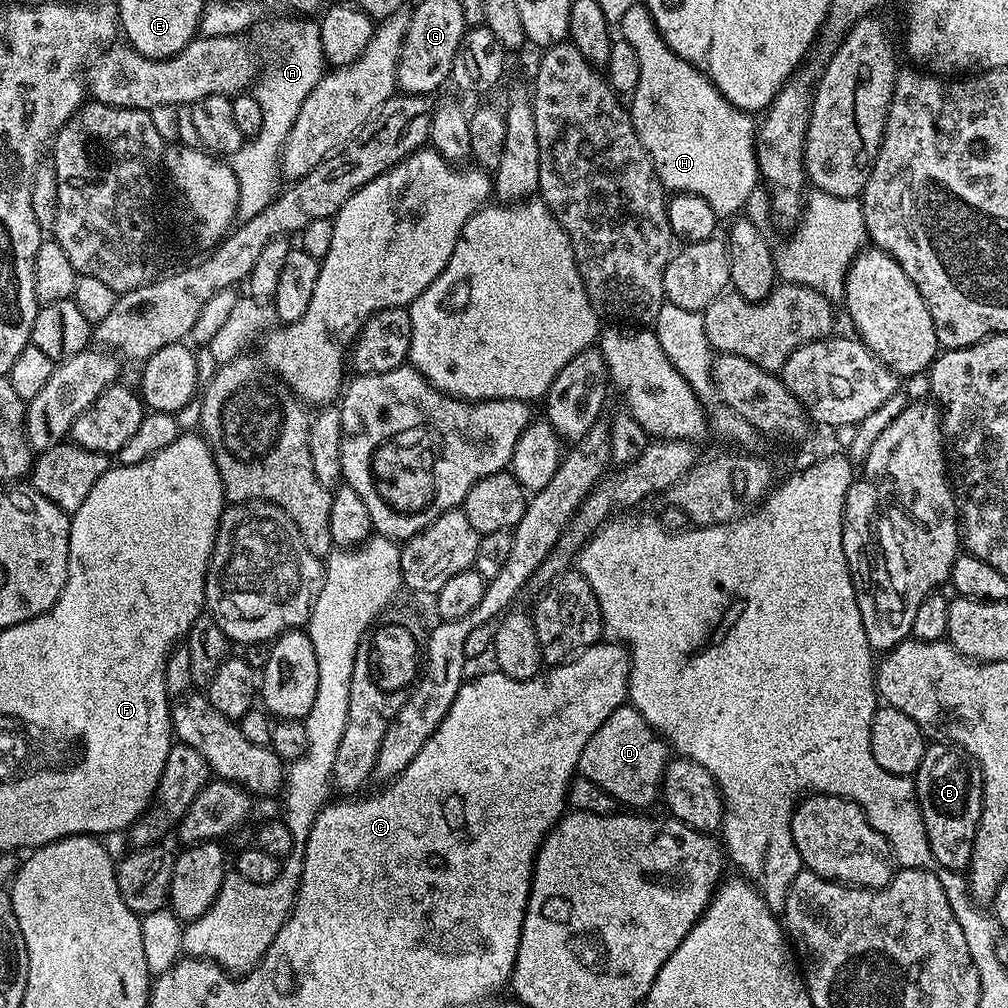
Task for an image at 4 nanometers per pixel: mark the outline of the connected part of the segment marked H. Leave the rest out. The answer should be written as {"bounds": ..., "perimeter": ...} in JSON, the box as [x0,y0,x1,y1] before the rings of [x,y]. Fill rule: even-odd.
{"bounds":[618,2,760,218],"perimeter":[[[635,2],[626,11],[626,14],[623,14],[618,23],[618,32],[626,42],[630,42],[630,46],[634,46],[634,54],[638,54],[638,86],[630,94],[630,111],[632,114],[632,121],[634,122],[634,130],[638,134],[642,146],[646,146],[646,154],[650,154],[650,158],[654,162],[654,170],[658,174],[658,178],[661,182],[664,183],[665,189],[672,194],[685,192],[686,194],[694,194],[698,198],[706,198],[706,202],[710,202],[710,210],[714,210],[714,214],[718,218],[724,218],[724,216],[732,218],[737,214],[743,213],[748,199],[750,198],[750,194],[756,189],[758,181],[760,180],[760,163],[756,160],[756,141],[758,139],[757,121],[753,119],[749,113],[744,112],[741,108],[733,106],[731,102],[714,87],[712,81],[707,80],[707,78],[690,62],[678,58],[678,54],[674,54],[674,50],[670,50],[670,46],[666,46],[662,34],[656,29],[656,23],[652,21],[652,15],[648,13],[643,3]]]}

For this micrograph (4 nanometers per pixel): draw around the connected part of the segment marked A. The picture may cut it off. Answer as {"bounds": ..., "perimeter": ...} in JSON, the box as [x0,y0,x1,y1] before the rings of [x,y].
{"bounds":[230,18,326,221],"perimeter":[[[272,18],[259,28],[262,52],[258,56],[262,67],[254,81],[254,95],[258,106],[262,106],[262,130],[245,139],[244,145],[230,157],[234,176],[238,178],[236,215],[241,221],[262,214],[276,199],[282,184],[280,155],[284,143],[298,119],[298,110],[302,110],[302,102],[310,98],[310,90],[318,86],[326,71],[320,25],[315,19]]]}

